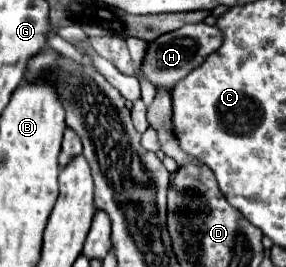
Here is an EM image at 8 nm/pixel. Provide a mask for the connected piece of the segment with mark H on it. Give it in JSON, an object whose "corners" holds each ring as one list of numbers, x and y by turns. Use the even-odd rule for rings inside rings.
{"corners":[[196,23,196,25,184,25,172,33,166,33,162,37,158,37,156,41,150,43,146,57,144,57,144,65,142,65,142,73,146,79,150,79,156,87,166,87,172,89,182,77,186,77,192,69,196,69,210,53,214,53,220,45,222,45,224,37,222,31,218,27,206,25,206,23]]}

